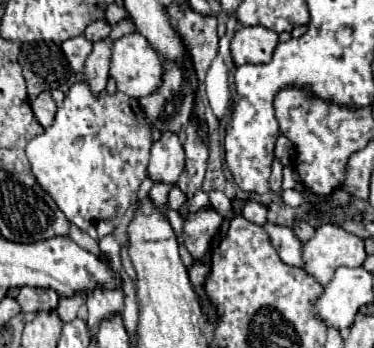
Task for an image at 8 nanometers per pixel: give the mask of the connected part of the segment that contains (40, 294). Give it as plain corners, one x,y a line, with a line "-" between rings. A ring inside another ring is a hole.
21,287
17,295
17,303
23,313
31,311
49,311
55,309
59,303
59,295
51,289
35,289
35,287

